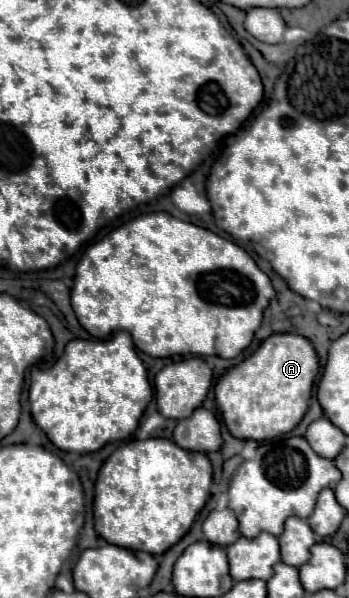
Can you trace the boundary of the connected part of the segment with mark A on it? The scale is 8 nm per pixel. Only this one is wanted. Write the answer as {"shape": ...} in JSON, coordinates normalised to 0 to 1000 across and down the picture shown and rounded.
{"shape":[[[782,559],[691,609],[645,619],[616,642],[616,672],[650,719],[691,736],[777,736],[834,722],[885,679],[914,602],[874,562]]]}

